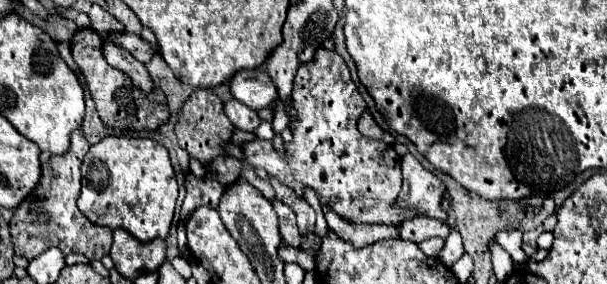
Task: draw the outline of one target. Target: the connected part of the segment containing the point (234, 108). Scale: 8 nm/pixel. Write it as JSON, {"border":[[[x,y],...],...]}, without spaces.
{"border":[[[236,99],[228,101],[228,103],[224,105],[224,109],[226,109],[226,115],[230,117],[232,125],[234,125],[236,129],[240,129],[240,131],[254,131],[254,129],[262,123],[262,119],[258,117],[258,113],[256,113],[254,109],[242,105],[242,103],[236,101]]]}

